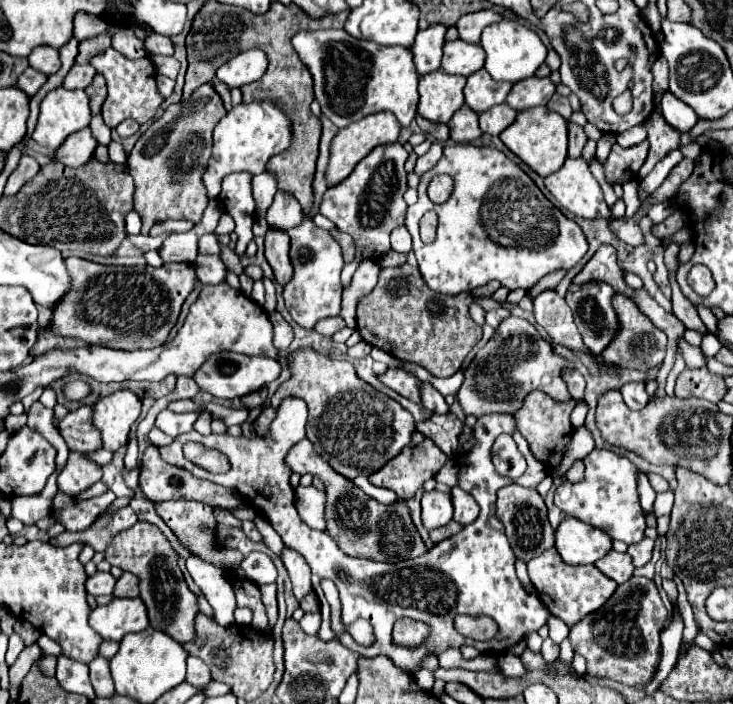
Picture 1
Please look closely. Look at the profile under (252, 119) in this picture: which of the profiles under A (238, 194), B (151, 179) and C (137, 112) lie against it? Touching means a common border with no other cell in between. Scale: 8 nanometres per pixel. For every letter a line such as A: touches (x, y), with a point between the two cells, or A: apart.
A: touches (230, 173)
B: touches (210, 157)
C: apart

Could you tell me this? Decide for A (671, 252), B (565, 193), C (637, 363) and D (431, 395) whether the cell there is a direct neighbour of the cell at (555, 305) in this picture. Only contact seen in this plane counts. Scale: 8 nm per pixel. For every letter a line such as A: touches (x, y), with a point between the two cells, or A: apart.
A: apart
B: apart
C: touches (608, 362)
D: apart

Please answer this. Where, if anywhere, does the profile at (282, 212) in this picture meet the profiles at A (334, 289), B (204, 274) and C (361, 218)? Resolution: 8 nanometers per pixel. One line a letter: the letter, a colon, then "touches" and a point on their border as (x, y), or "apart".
A: touches (295, 225)
B: apart
C: apart

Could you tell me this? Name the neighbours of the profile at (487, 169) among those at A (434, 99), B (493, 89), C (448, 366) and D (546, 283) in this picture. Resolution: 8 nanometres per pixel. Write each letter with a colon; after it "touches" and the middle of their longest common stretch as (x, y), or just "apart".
A: apart
B: apart
C: touches (436, 291)
D: touches (546, 275)

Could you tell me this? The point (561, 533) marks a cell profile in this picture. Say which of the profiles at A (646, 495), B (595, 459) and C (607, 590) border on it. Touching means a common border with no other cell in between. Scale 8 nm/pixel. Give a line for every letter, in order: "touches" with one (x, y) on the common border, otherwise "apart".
A: apart
B: touches (591, 525)
C: touches (567, 562)

